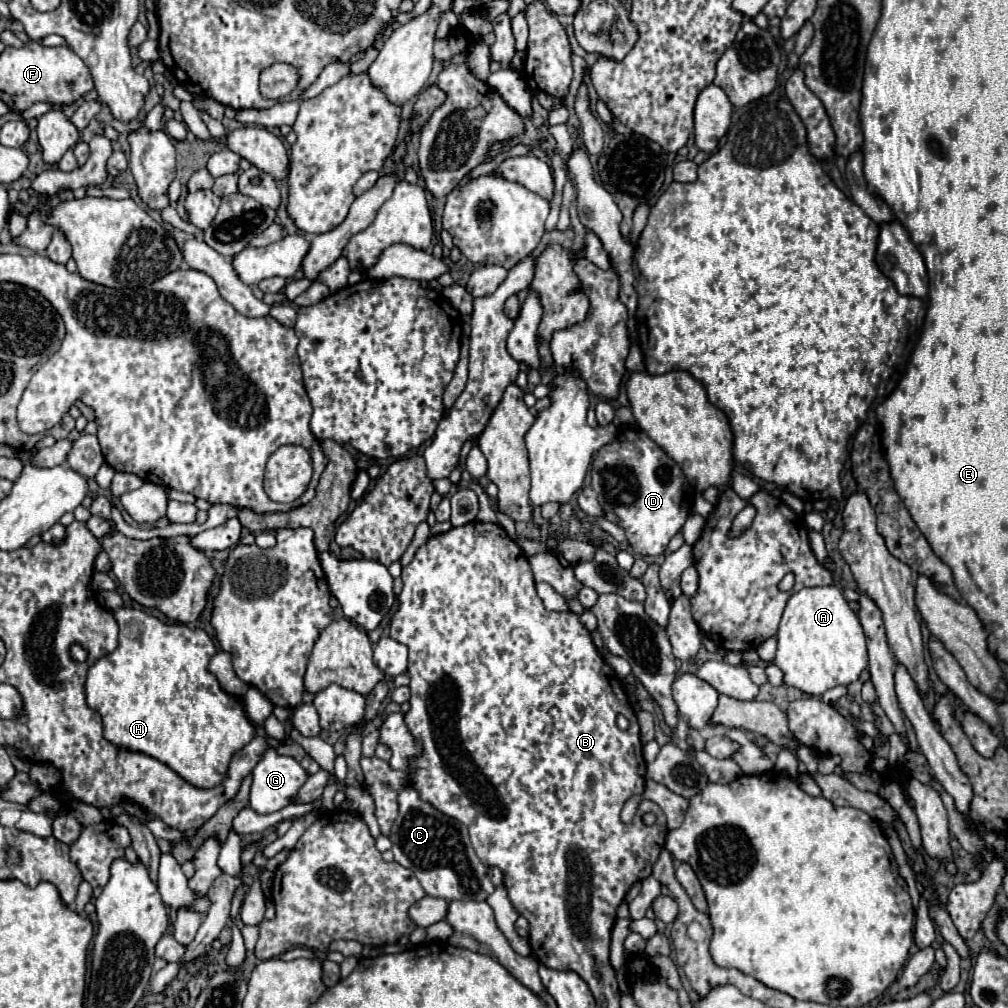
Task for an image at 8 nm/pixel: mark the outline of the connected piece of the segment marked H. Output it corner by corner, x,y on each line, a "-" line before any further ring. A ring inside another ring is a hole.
121,607
113,613
115,621
119,623
119,645
113,653
97,659
87,675
89,675
89,681
85,681
85,695
87,695
87,705
91,709
95,709
101,719
103,719
103,737
113,743
115,747
119,749
125,749
125,751
137,751
137,753
145,753
165,765
169,765
177,775
181,775
185,781
189,781
191,785
195,787
201,787
201,789
209,789
209,787
217,787
223,779
223,775
227,773
227,765
229,765
229,759
233,757
235,751
239,751
241,747
245,747
253,737
255,737
255,725
245,717
245,711
243,711
243,699
241,697
233,697
229,693
225,693
217,681
217,677
207,669
211,657
215,655
215,645
211,641
211,637
203,631
203,629
189,629
187,625
165,625
161,623
157,617
151,617
143,611
135,611
135,609
127,609
127,607

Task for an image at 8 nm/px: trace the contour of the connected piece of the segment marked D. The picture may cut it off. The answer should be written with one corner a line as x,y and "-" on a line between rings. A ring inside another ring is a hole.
629,427
619,437
603,445
591,465
591,487
597,493
607,517
625,531
637,555
661,555
669,541
683,529
691,513
693,489
687,483
679,463
665,449
649,439
639,427

